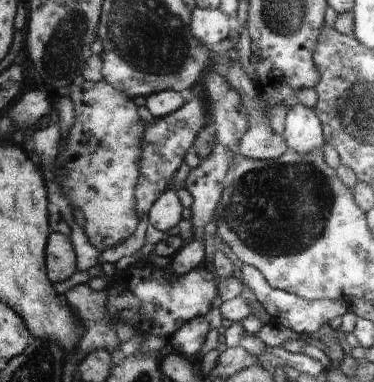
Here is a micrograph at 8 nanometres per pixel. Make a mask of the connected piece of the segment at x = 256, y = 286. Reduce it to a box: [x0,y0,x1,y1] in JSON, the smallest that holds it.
[241,265,351,337]

